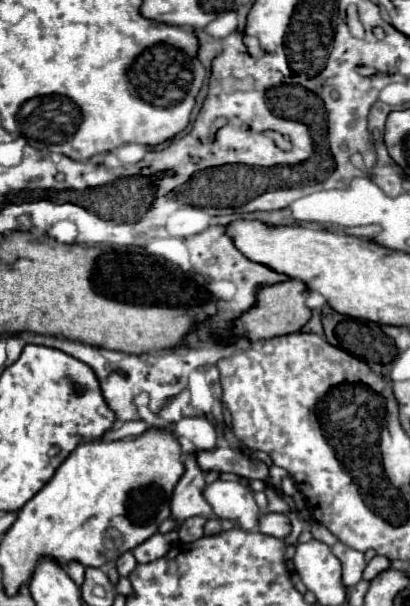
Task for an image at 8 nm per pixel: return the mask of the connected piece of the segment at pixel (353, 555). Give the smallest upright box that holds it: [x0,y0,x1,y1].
[332,542,366,586]

